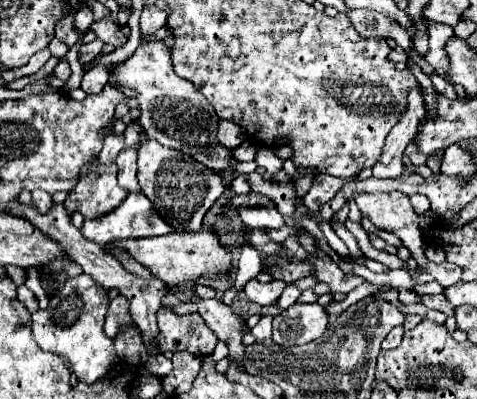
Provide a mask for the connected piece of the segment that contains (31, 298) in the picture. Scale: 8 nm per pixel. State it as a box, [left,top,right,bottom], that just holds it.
[17,285,39,314]

